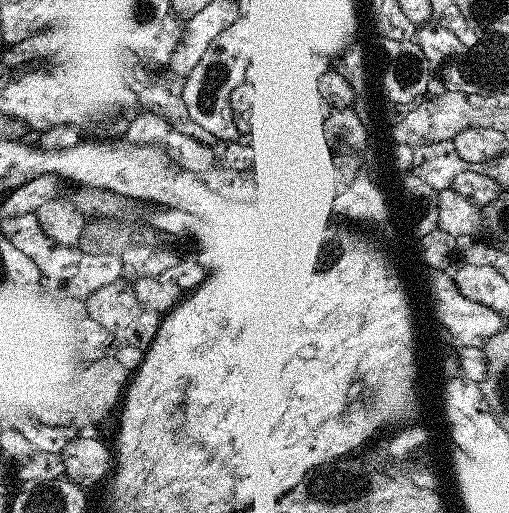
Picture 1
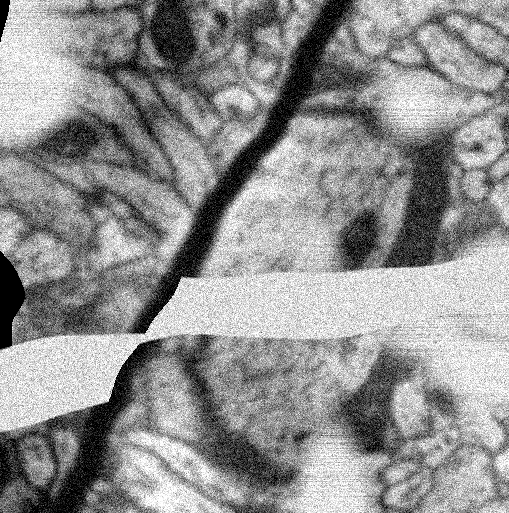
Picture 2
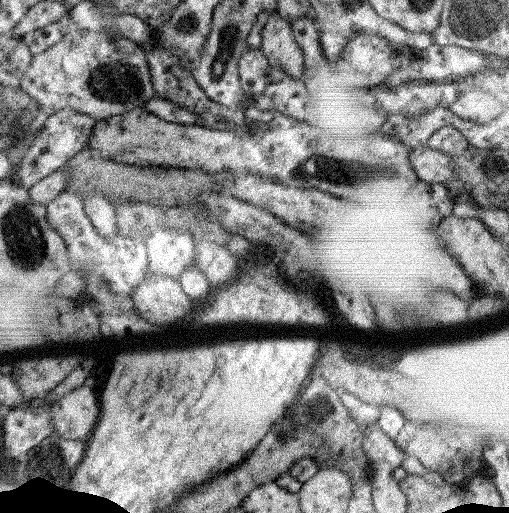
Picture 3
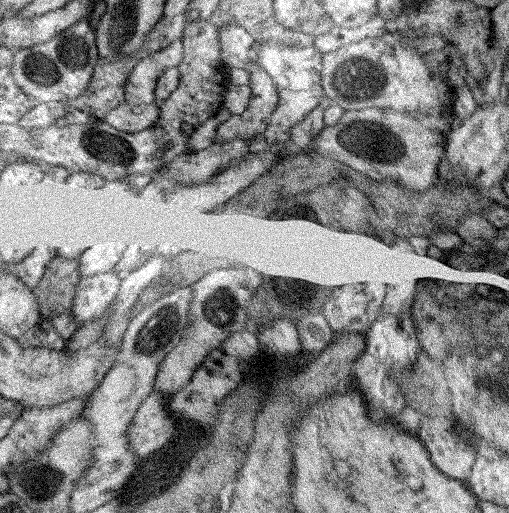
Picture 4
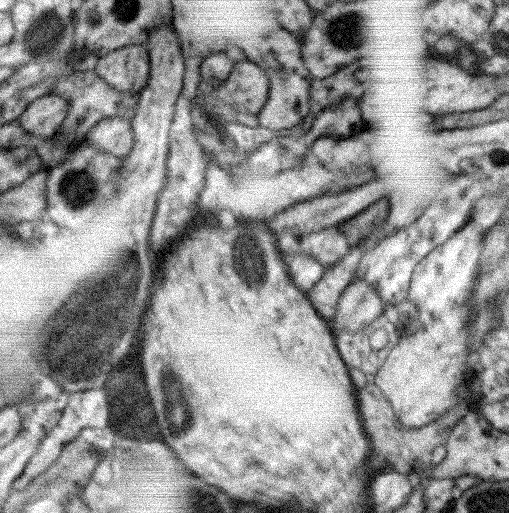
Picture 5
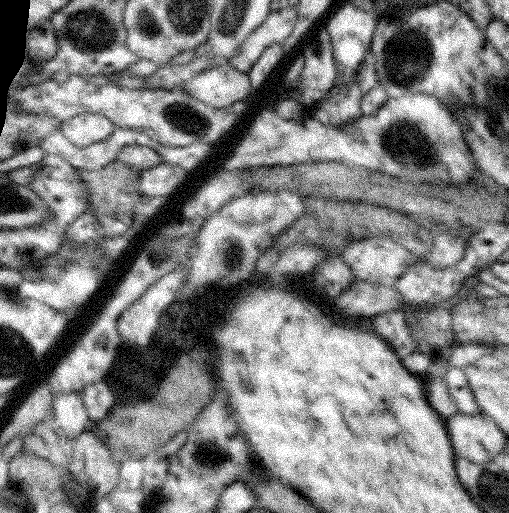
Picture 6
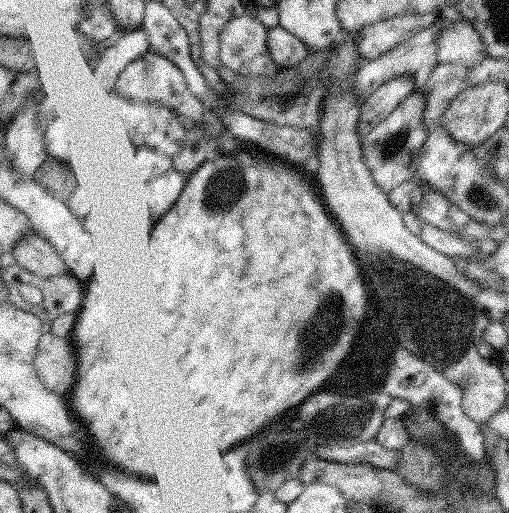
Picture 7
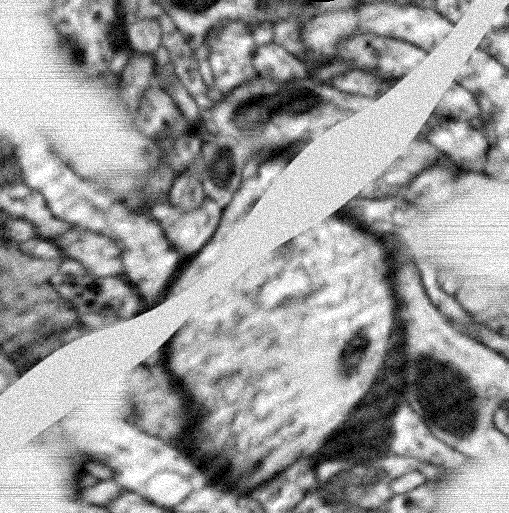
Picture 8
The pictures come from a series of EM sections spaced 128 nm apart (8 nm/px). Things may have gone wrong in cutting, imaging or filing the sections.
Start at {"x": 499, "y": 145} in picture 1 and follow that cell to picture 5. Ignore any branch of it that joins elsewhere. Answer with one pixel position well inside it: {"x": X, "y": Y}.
{"x": 44, "y": 117}

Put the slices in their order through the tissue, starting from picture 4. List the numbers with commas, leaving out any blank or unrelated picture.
4, 6, 3, 1, 5, 7, 8, 2

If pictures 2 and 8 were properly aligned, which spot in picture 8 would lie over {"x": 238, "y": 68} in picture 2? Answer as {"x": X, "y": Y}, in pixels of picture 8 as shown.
{"x": 131, "y": 67}

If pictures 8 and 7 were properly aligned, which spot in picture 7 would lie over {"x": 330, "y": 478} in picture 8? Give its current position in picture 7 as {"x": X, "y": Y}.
{"x": 326, "y": 414}

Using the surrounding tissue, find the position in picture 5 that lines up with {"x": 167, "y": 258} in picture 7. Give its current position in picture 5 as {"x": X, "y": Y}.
{"x": 296, "y": 321}

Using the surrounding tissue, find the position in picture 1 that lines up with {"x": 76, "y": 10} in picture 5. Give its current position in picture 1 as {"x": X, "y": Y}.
{"x": 426, "y": 63}

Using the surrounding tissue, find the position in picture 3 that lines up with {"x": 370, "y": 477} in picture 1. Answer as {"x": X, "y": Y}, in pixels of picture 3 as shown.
{"x": 313, "y": 425}

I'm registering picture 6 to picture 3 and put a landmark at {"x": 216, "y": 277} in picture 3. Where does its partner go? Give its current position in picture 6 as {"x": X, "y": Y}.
{"x": 321, "y": 260}

